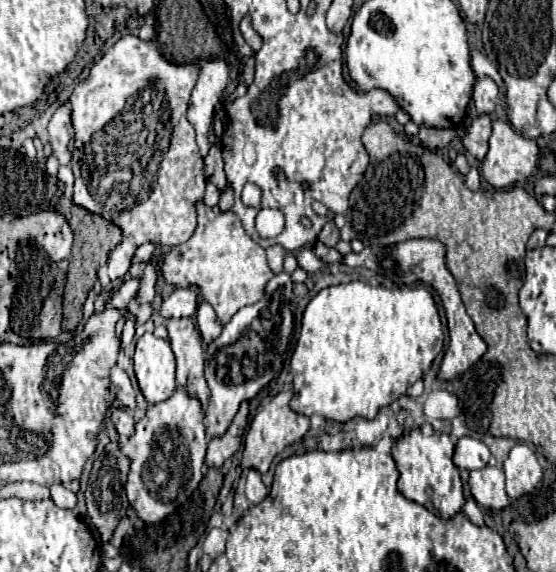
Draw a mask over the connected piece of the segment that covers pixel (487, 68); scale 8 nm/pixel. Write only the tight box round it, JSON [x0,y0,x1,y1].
[472,51,506,109]

